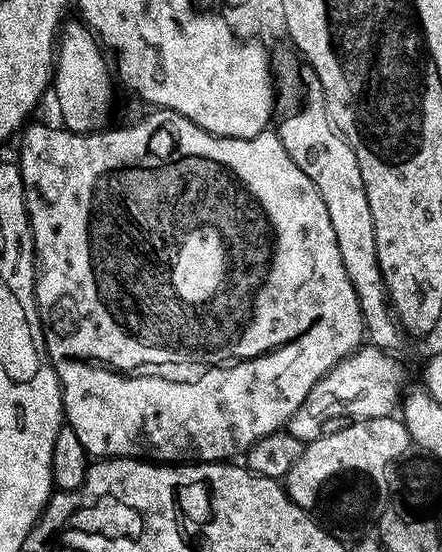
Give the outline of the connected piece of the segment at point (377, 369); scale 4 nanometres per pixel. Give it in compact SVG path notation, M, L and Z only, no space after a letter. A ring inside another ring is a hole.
M365 343L356 351L344 357L335 367L331 367L331 371L323 379L319 379L319 383L315 383L315 387L311 387L311 391L307 395L307 399L303 399L303 403L299 407L299 411L295 411L295 415L291 415L287 426L287 432L295 435L295 439L299 439L302 443L314 441L319 435L317 429L317 421L329 421L332 417L345 417L341 419L353 419L360 414L361 417L387 417L390 416L399 405L399 395L397 392L401 389L401 384L405 381L405 369L401 365L397 365L397 361L392 352L386 351L376 346Z

